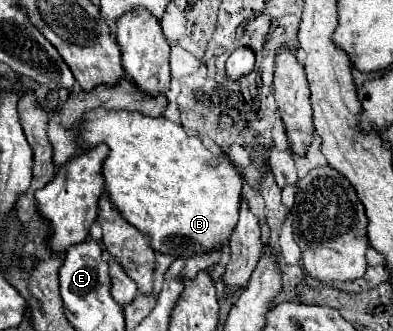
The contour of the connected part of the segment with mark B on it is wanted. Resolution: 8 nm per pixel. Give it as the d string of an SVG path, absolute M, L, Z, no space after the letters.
M94 109L86 113L80 135L82 149L98 143L106 143L110 147L110 155L102 167L108 195L130 225L150 235L150 247L154 251L168 253L172 257L190 257L212 253L228 245L230 233L238 223L244 177L226 155L212 153L200 137L188 135L180 125L164 117L146 117L130 111L110 113L104 109Z

